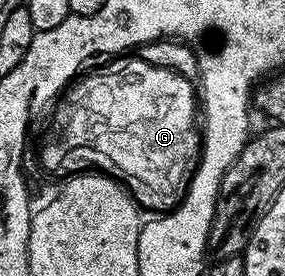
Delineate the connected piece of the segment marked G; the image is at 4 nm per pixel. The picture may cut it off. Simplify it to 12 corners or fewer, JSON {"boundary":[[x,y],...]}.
{"boundary":[[139,57],[57,100],[40,167],[169,213],[200,151],[196,87]]}

